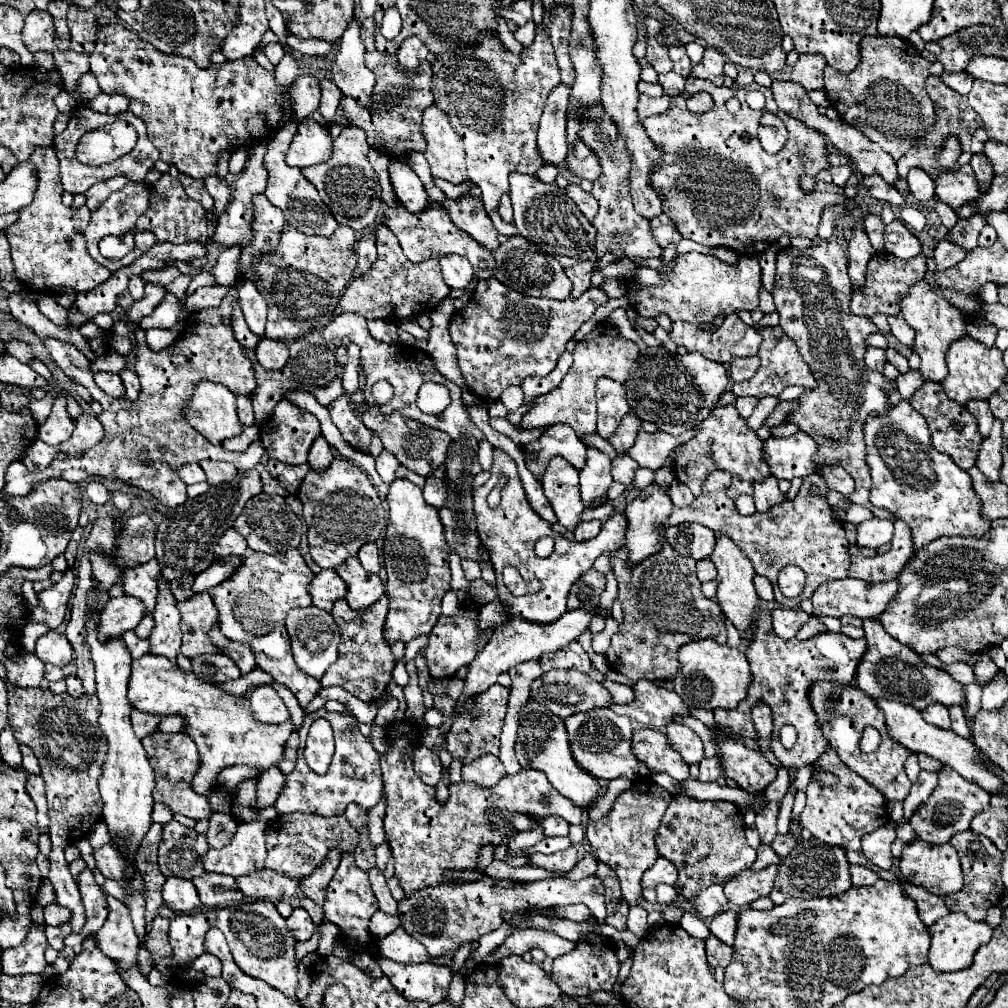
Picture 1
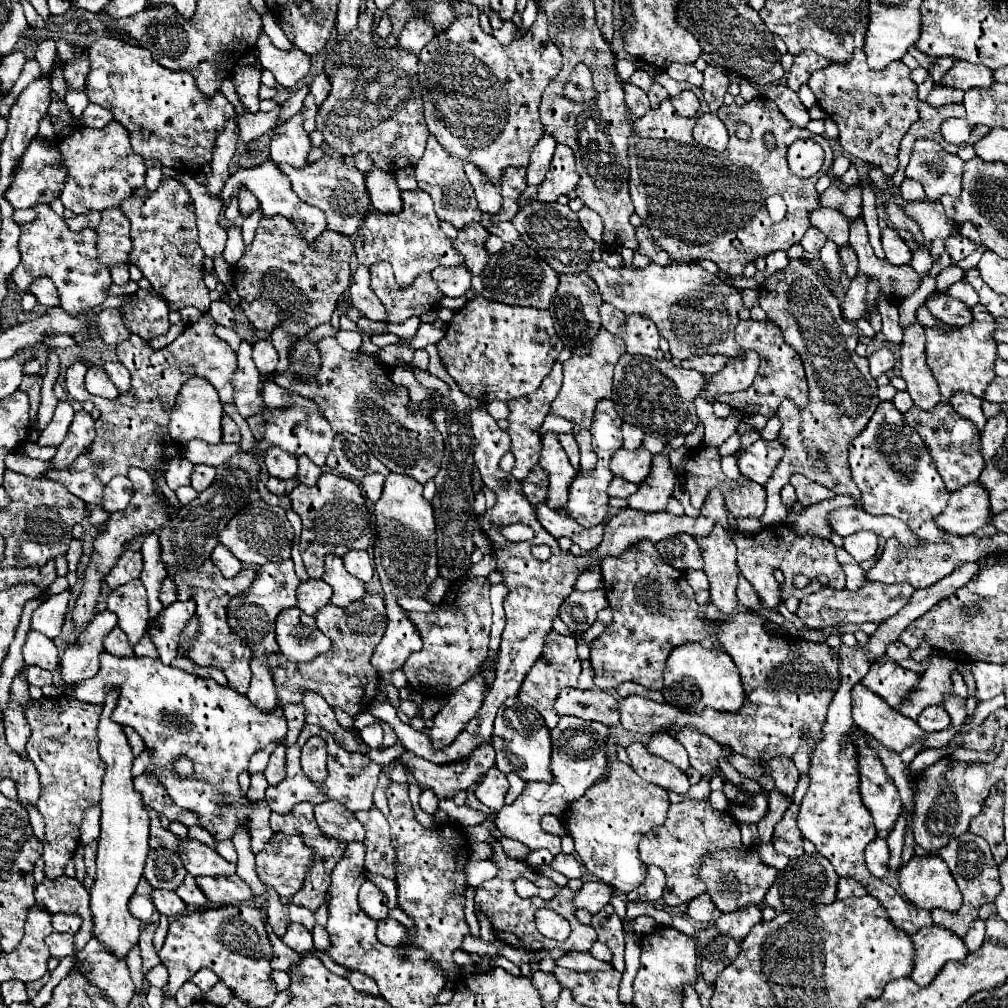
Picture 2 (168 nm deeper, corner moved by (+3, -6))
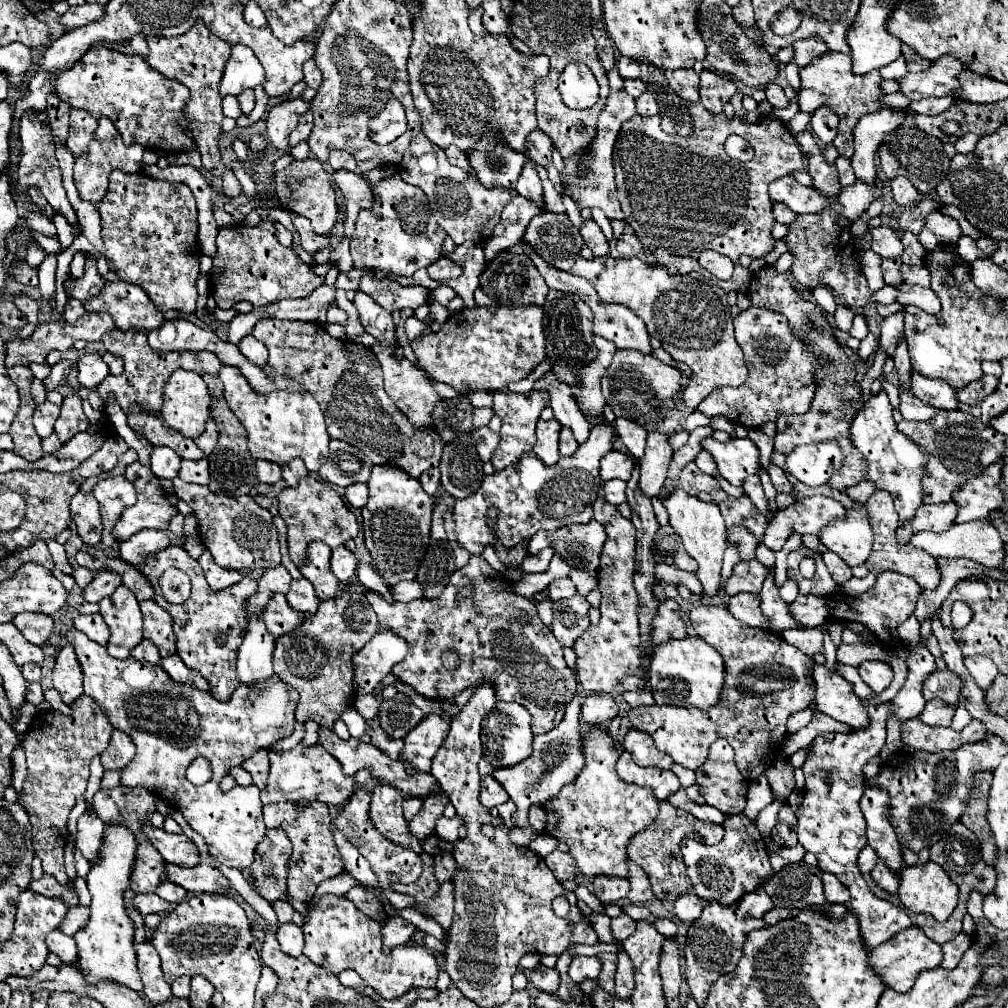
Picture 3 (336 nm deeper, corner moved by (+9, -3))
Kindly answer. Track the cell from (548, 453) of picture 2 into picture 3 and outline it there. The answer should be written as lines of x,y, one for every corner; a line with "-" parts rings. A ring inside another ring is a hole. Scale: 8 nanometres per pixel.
551,419
551,421
537,421
537,443
533,447
533,453
545,463
545,465
553,465
559,459
559,451
557,451
557,443
559,443
559,431
561,431
561,423

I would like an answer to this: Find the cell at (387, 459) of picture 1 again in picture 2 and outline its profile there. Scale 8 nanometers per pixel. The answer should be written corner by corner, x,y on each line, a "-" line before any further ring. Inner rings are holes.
377,472
375,474
365,474
363,480
361,480
361,486
365,490
365,496
369,500
373,500
373,502
379,500
379,496
383,492
383,484
385,484
385,476
381,476

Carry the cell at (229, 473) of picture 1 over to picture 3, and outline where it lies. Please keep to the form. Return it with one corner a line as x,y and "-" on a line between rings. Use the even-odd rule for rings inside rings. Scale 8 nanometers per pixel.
207,459
199,461
181,461
179,479
195,485
209,485
209,463

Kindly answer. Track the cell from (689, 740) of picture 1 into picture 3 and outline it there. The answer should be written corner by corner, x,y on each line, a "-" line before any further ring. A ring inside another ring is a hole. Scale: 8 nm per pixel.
629,729
629,733
623,739
623,749
633,757
633,761
639,767
659,767
659,769
673,767
673,759
669,755
663,755
647,733

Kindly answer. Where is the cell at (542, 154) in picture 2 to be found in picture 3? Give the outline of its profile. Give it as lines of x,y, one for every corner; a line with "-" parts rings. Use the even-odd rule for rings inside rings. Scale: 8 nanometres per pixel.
529,159
521,171
521,177
517,181
517,187
515,191
519,195
523,195
525,199
531,199
541,211
545,211
545,199
543,199
543,187
541,187
541,181
537,177
537,171
533,169
533,161

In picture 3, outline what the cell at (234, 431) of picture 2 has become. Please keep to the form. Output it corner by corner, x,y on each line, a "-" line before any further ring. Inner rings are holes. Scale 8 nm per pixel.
211,419
207,421
207,425
205,425
205,431
203,431
203,435
199,435
197,439
193,439
195,441
195,445
205,453
205,455
209,455
213,449
215,449
215,445
217,445
217,427
215,427
215,423
211,423

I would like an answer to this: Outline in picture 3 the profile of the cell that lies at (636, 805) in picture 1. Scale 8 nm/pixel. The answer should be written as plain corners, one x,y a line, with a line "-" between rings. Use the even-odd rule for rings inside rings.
599,727
591,729
583,739
581,749
585,765
575,781
567,783
557,797
543,805
547,815
545,833
569,845
569,853
575,857
583,875
627,877
627,843
631,835
643,831
643,827
655,819
659,803
651,799
651,791
647,791
647,787
635,787
617,777
615,765
623,749
615,745
607,731

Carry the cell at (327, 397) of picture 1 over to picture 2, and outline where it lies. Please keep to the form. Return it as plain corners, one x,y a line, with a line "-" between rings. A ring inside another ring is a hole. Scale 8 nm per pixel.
323,338
319,342
319,352
321,372
311,382
299,380
299,376
291,370
275,374
273,382
309,400
315,400
335,434
349,432
363,438
369,450
391,472
407,474
421,484
431,480
441,466
443,438
441,432
429,422
429,418
425,418
425,414
409,414
409,410
405,410
405,402
409,402
407,388
397,386
397,394
381,398
381,394
371,388
373,374
381,374
381,362
377,358
361,352
345,352
335,338

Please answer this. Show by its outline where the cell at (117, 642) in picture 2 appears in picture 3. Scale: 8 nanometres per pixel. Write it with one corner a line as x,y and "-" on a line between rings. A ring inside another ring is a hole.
95,613
95,615
79,615
79,617
75,617
73,625
79,631
83,631
91,641
95,641
99,645
105,645
107,639
109,639
107,625
103,623
103,617
99,613

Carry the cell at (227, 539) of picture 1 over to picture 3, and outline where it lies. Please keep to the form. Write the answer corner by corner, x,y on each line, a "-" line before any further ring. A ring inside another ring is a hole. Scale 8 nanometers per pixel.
203,553
197,561
199,561
199,565
201,565
201,569
203,569
205,577
207,577
207,583
209,583
209,587
213,591
223,591
223,589
227,589
227,587
231,587
231,585
241,581
241,573
239,571
231,571
231,569
219,567
211,559
211,555
207,555
207,553

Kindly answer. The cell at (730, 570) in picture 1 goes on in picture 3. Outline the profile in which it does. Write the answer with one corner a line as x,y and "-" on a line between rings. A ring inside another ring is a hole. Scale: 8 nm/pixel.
675,483
675,487
669,491
667,497
661,499
661,503
667,509
669,523
677,531
677,535
681,537
687,553
699,563
697,579
701,581
703,591
709,597
717,595
717,589
721,587
721,561
723,561
723,551
727,547
727,543
725,543
727,529
725,529
723,515
719,511
719,507
715,507
715,503
703,503
695,495
685,493
679,483

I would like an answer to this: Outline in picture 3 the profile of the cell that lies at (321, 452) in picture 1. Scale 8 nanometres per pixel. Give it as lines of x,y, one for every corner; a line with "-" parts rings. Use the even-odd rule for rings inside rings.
293,459
293,461
289,461
287,465
281,467
281,471
283,471
283,479
287,481
289,487
297,487
299,479
309,475
309,471
305,469
305,463
303,463
301,459

